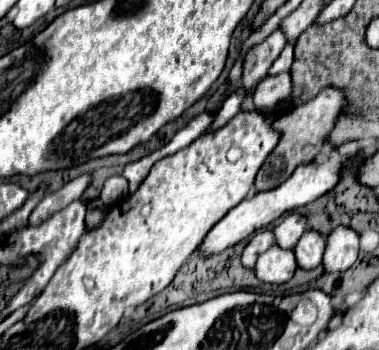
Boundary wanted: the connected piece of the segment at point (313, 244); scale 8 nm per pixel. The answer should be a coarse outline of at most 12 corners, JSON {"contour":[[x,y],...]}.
{"contour":[[307,231],[295,245],[301,269],[323,261],[327,237]]}

